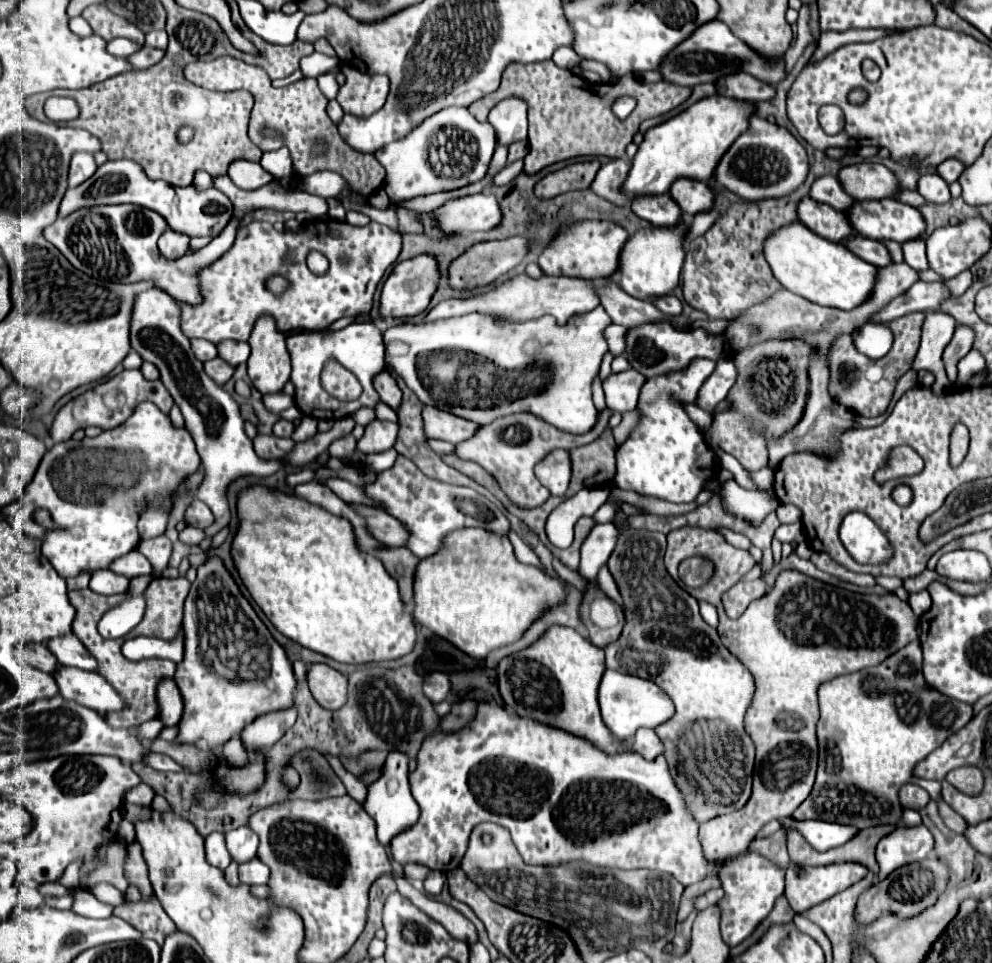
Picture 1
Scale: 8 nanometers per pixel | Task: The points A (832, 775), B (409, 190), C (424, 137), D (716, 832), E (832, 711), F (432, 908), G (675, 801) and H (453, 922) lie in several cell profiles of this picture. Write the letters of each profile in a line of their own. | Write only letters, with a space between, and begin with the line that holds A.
A E
B C
D
F H
G

